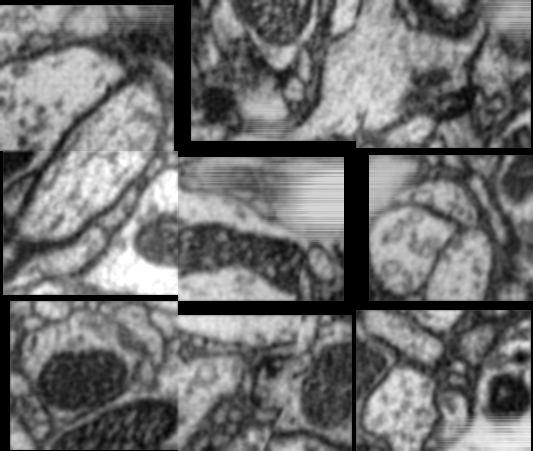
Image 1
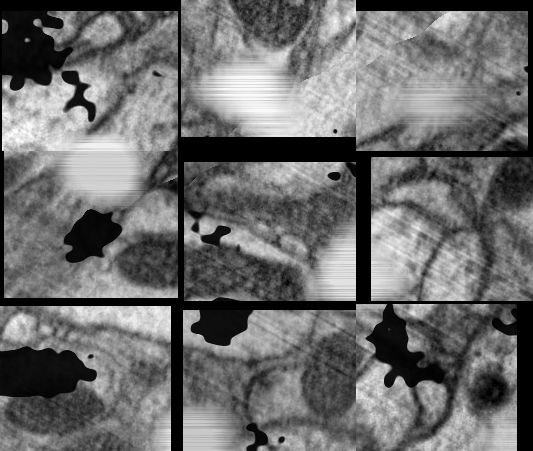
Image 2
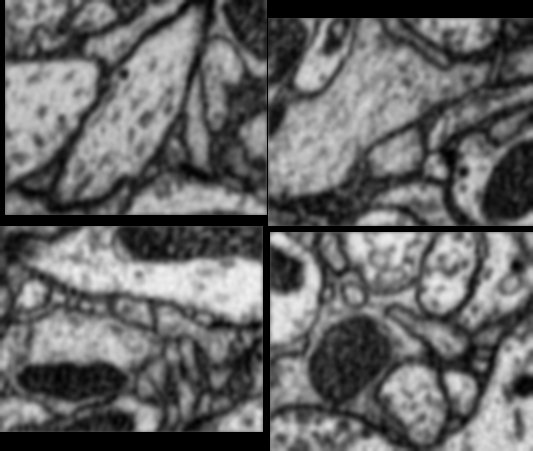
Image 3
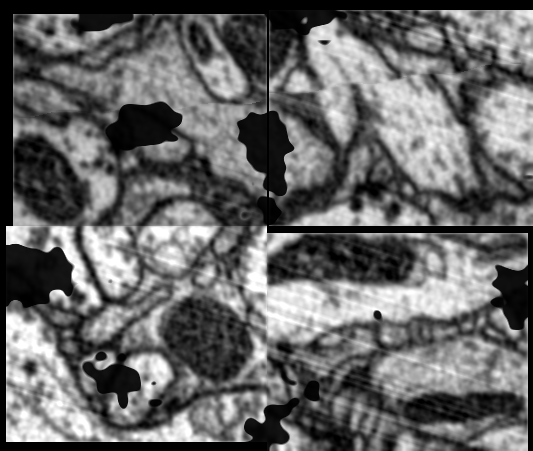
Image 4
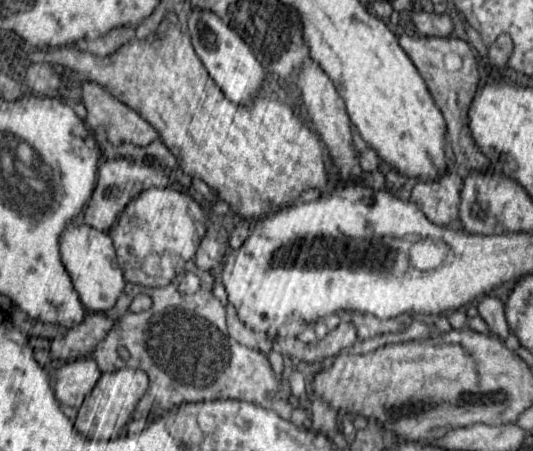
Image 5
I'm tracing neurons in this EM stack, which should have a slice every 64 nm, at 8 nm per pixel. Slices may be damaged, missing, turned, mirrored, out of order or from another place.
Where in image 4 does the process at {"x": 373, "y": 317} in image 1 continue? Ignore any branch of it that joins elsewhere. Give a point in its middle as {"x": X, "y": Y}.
{"x": 101, "y": 330}

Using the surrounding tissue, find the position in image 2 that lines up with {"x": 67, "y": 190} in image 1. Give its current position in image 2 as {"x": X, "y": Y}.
{"x": 74, "y": 196}

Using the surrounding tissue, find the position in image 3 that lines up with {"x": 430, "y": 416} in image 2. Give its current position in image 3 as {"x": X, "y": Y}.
{"x": 460, "y": 411}

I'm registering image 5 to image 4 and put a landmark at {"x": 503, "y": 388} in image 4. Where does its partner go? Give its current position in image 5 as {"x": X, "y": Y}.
{"x": 493, "y": 383}

